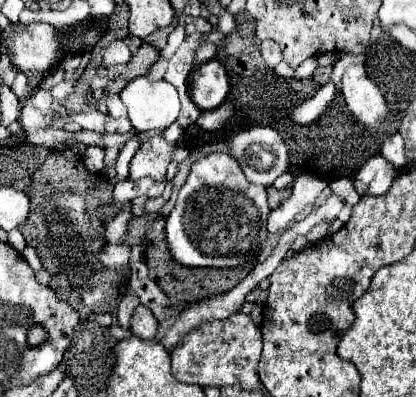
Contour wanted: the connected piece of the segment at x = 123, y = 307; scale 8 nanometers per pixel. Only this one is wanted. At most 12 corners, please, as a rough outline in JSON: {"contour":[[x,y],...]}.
{"contour":[[126,294],[118,304],[118,322],[130,332],[130,316],[140,300]]}

